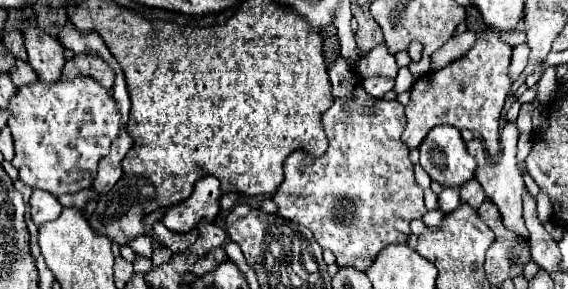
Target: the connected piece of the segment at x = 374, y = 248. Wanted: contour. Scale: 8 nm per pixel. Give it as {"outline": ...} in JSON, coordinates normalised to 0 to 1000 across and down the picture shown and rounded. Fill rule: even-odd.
{"outline":[[[595,201],[581,235],[581,284],[588,360],[567,394],[577,519],[563,547],[549,547],[532,519],[514,526],[500,561],[500,630],[479,692],[486,699],[496,754],[546,789],[556,837],[592,886],[595,920],[620,920],[641,941],[662,900],[673,858],[683,844],[715,844],[718,817],[725,810],[722,768],[750,740],[743,685],[746,657],[736,651],[729,623],[729,567],[718,547],[715,498],[704,484],[715,436],[711,367],[697,346],[658,346],[651,325],[644,325],[627,242],[606,201]]]}

